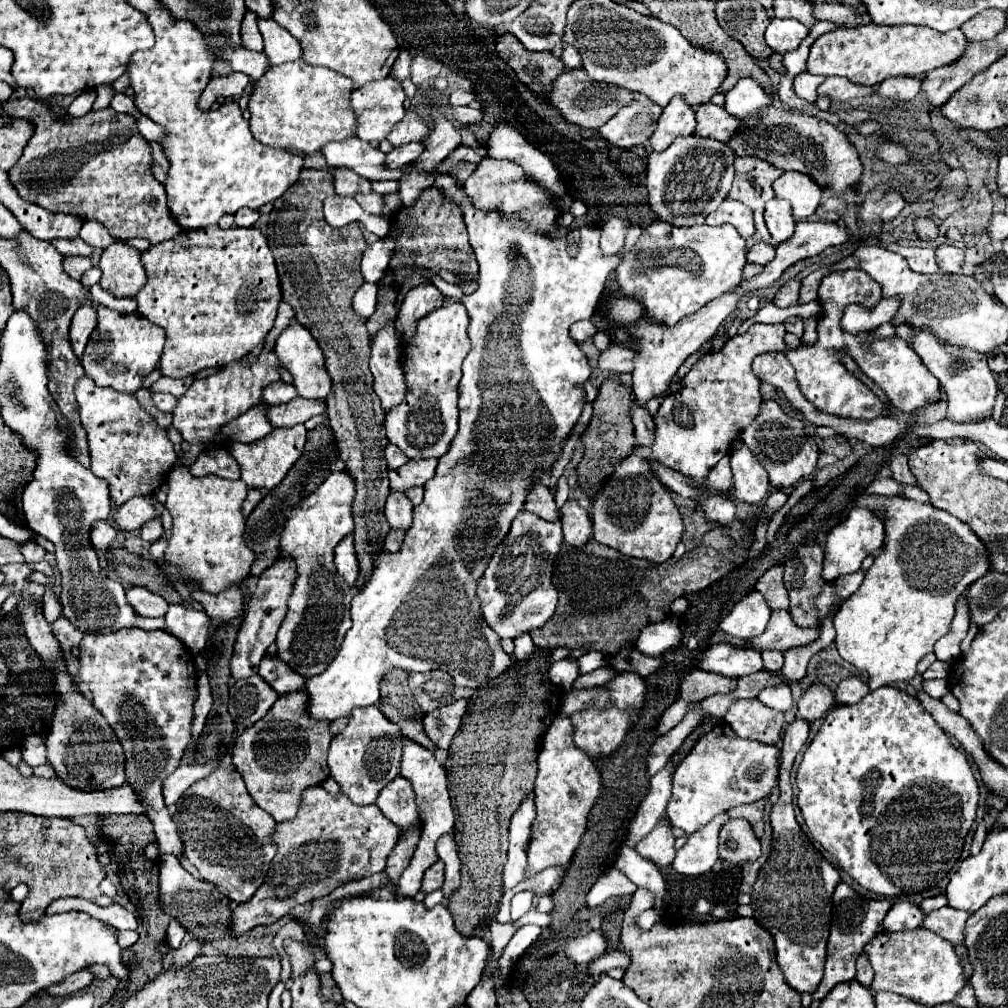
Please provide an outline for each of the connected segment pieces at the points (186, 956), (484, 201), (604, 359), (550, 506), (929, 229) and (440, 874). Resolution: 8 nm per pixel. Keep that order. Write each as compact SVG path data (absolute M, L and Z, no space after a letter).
M190 939L186 945L180 945L180 949L174 951L172 965L174 965L174 967L182 967L182 965L186 965L188 961L192 961L194 957L198 957L202 945L204 945L202 939Z
M482 159L478 169L466 179L464 183L466 193L472 197L474 205L482 211L492 211L500 209L506 217L510 215L522 215L534 231L548 235L552 225L558 221L560 213L556 209L556 199L550 199L538 185L534 185L522 171L520 165L510 163L510 161L492 161L492 159Z
M610 345L606 351L600 353L596 367L608 373L632 373L634 355L636 353L624 345Z
M542 483L532 487L532 493L528 495L524 509L546 521L560 521L560 509L556 507L550 489L544 487Z
M916 217L914 219L914 231L920 241L930 241L938 237L938 225L932 217Z
M436 861L426 873L424 873L424 879L422 879L422 891L430 893L434 889L440 889L444 883L444 861Z

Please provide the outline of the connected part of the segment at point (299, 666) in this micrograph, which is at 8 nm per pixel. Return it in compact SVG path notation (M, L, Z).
M344 469L332 471L326 481L302 501L300 507L288 511L280 555L294 557L298 563L298 579L288 601L288 615L276 637L280 657L300 675L312 677L326 671L336 657L346 631L350 629L352 589L338 577L334 567L334 547L354 531L352 497L354 481Z

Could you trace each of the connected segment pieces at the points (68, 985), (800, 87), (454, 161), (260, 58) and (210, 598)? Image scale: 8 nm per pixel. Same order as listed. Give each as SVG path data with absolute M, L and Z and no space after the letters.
M88 969L76 971L70 977L64 977L64 981L60 981L60 985L50 985L48 989L44 989L48 995L70 995L76 993L80 989L84 989L86 985L92 983L92 973Z
M804 71L804 73L796 75L792 83L794 83L794 91L796 91L798 97L814 103L814 101L816 101L816 87L818 87L822 81L824 81L822 75L812 75L812 73Z
M460 145L460 147L456 147L454 149L454 153L448 157L448 165L440 165L438 169L440 171L452 171L452 167L456 167L460 161L470 161L470 163L480 163L480 155L474 151L474 149L470 149L470 147L464 147L464 145Z
M224 47L222 49L222 57L226 61L230 61L234 71L242 71L246 75L250 75L254 81L260 79L264 75L264 71L268 69L268 59L264 53L258 51L246 51L246 49L232 49L232 47Z
M188 587L188 589L192 591L194 601L202 603L204 611L208 611L208 617L218 619L222 623L234 621L236 617L244 617L244 597L242 597L240 589L230 587L230 589L222 591L220 595L210 595L196 587Z

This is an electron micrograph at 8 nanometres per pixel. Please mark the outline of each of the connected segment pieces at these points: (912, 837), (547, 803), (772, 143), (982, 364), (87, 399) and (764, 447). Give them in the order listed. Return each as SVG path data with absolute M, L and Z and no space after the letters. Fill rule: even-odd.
M880 687L872 693L868 693L862 701L856 705L836 705L824 719L820 731L816 737L810 741L802 763L798 765L796 773L796 783L798 783L798 805L802 811L802 817L806 821L806 827L810 829L812 837L834 857L836 865L844 869L854 881L858 881L864 889L884 895L888 899L900 897L900 895L916 895L922 893L930 887L936 887L956 865L962 853L964 837L970 831L974 817L976 817L976 807L978 807L978 783L974 779L974 773L970 769L970 763L966 755L952 745L950 737L936 725L932 715L920 705L920 701L906 691L900 691L896 687Z
M558 715L552 721L548 733L544 735L544 745L538 757L538 777L534 783L538 815L532 823L528 873L524 879L532 879L548 867L560 867L572 861L572 855L586 831L590 809L600 795L600 773L594 763L580 749L564 743L562 739L572 739L572 725L568 715Z
M766 107L762 115L744 119L740 131L728 143L738 157L754 155L760 157L782 171L800 171L810 175L818 185L842 195L846 189L858 183L862 175L862 163L856 147L832 125L832 137L824 135L822 121L798 111L784 111L776 107ZM832 139L832 143L828 141Z
M914 331L914 351L920 355L924 365L930 369L930 373L940 381L942 389L946 391L948 419L956 423L978 423L978 421L984 421L992 413L998 387L992 377L992 371L988 369L986 355L972 349L964 349L964 347L942 345L928 331Z
M86 375L76 383L76 401L80 405L82 427L88 433L90 459L92 459L90 471L96 477L108 481L112 501L116 505L122 505L136 495L144 495L144 497L154 495L166 483L168 471L176 463L176 451L174 451L174 445L170 443L170 439L166 437L166 429L156 425L156 421L138 405L134 395L124 395L124 393L118 393L118 391L108 389L108 387L98 387Z
M774 399L762 401L756 421L752 421L752 425L748 425L744 433L740 433L740 437L752 449L752 453L756 453L758 461L766 467L770 487L774 489L794 487L802 477L808 477L816 469L818 459L816 439L800 419L786 415Z

